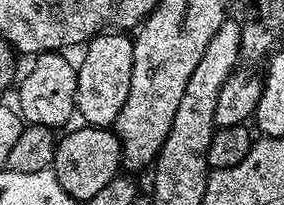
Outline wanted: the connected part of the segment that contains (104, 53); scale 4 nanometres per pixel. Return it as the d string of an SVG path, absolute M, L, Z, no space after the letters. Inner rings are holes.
M107 30L89 41L84 51L86 53L83 54L82 61L79 59L76 64L78 81L74 106L77 115L83 116L87 125L110 128L120 110L124 110L124 102L128 102L128 90L132 86L134 41L121 31Z

